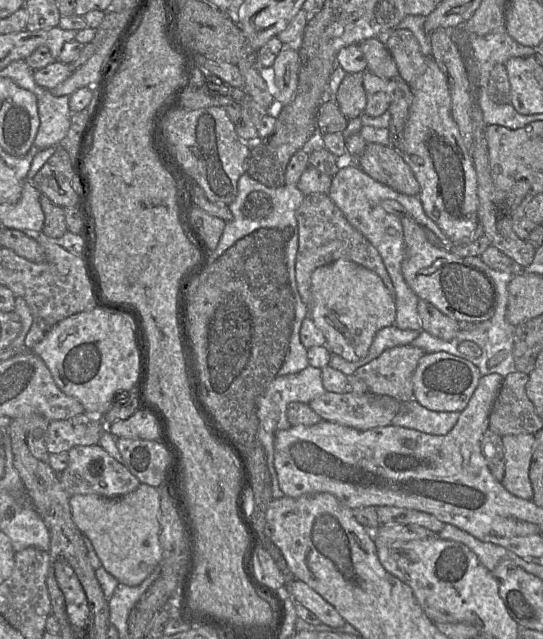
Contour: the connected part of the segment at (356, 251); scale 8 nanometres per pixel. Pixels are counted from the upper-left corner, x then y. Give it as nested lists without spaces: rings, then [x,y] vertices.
[[[316,193],[305,196],[297,209],[298,250],[296,255],[296,282],[302,301],[311,307],[311,278],[313,272],[321,266],[344,258],[351,260],[373,272],[383,281],[391,296],[395,296],[395,288],[378,250],[371,242],[355,229],[345,218],[327,193]]]

